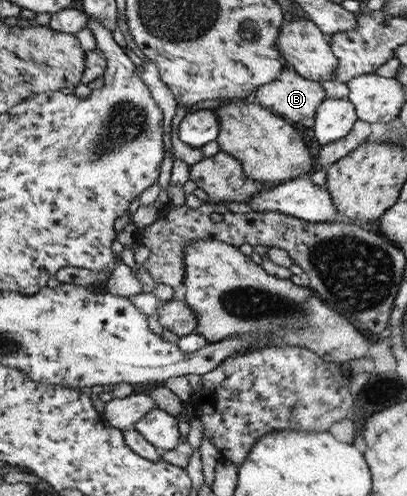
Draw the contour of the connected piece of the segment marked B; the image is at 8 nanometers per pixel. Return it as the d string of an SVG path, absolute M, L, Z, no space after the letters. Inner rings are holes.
M293 67L283 68L275 82L262 85L251 97L287 122L313 127L315 113L326 99L322 83L303 79Z

